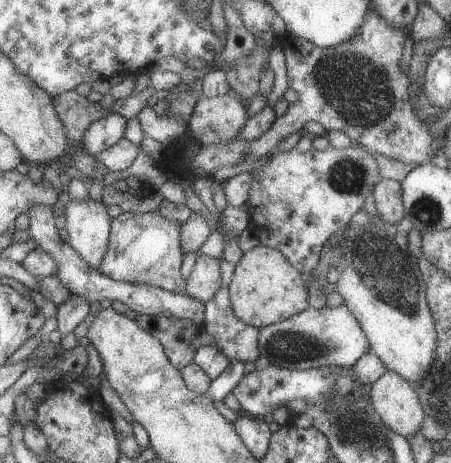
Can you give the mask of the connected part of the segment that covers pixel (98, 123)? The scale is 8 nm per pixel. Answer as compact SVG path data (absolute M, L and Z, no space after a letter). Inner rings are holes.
M107 113L104 117L98 118L84 132L81 147L93 157L112 147L123 137L125 122L126 120L117 113Z

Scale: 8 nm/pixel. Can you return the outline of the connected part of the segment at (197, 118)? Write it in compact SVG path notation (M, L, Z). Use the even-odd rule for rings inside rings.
M232 93L199 96L186 122L187 132L197 144L233 140L248 117L244 108L244 101Z

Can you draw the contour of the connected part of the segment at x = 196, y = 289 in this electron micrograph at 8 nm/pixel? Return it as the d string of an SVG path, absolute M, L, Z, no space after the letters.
M197 253L184 292L199 302L207 302L222 285L219 261L208 255Z

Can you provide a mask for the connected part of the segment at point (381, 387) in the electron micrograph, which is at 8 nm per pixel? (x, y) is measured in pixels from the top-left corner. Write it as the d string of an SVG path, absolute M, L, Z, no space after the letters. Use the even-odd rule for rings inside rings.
M386 370L370 383L368 396L387 429L402 437L419 431L425 413L414 386L402 376Z

